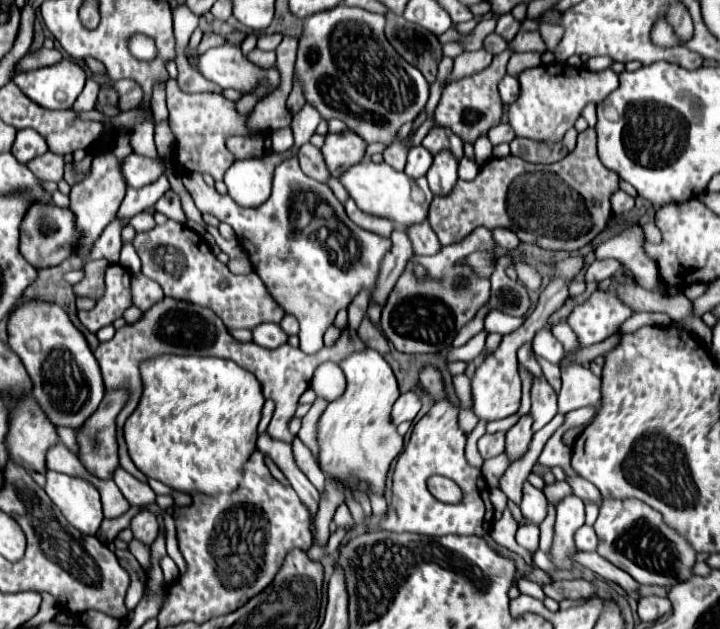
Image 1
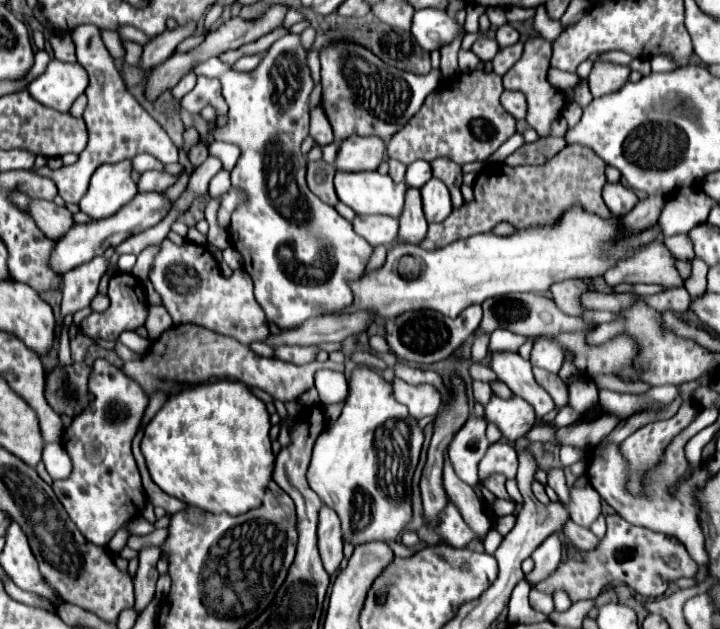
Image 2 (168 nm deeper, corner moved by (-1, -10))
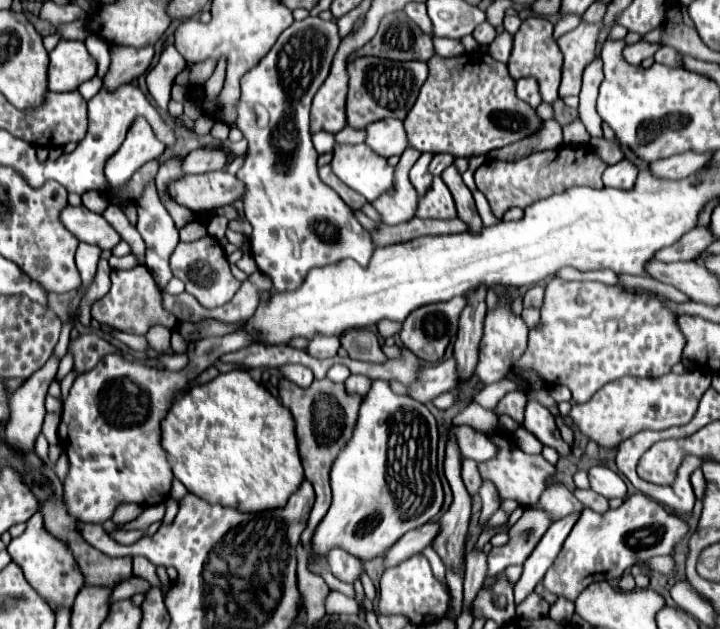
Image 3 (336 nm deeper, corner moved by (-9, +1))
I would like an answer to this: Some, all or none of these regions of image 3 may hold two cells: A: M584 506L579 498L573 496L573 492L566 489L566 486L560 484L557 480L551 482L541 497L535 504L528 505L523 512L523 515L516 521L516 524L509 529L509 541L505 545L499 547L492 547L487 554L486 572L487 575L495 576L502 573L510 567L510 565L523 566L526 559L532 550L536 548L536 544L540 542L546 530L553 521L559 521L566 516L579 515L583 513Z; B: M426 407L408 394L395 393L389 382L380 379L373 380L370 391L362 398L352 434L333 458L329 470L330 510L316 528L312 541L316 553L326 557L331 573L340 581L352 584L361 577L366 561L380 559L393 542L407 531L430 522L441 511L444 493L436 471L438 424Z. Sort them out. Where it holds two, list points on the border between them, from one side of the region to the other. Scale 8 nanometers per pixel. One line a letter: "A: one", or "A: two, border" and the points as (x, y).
A: two, border (527, 508), (542, 511), (552, 521)
B: two, border (326, 556), (333, 546), (339, 545), (364, 563)

